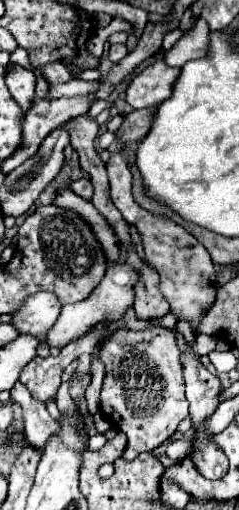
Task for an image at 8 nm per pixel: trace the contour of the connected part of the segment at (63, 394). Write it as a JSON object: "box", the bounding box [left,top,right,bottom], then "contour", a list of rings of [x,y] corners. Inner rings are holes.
{"box":[57,382,77,412],"contour":[[[63,382],[57,390],[57,406],[61,412],[75,412],[77,411],[77,404],[73,402],[73,398],[69,396],[69,384]]]}

